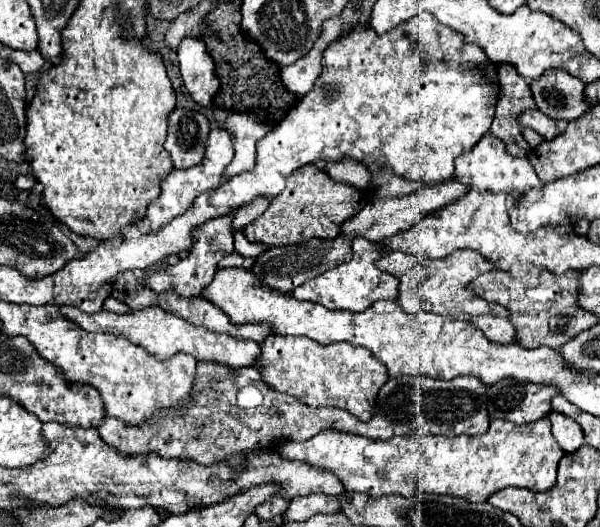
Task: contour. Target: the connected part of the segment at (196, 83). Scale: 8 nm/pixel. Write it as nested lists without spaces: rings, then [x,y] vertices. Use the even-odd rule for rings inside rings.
[[[182,39],[178,47],[178,63],[184,87],[192,99],[200,105],[212,105],[212,97],[218,91],[218,79],[214,75],[214,61],[208,57],[202,39]]]

